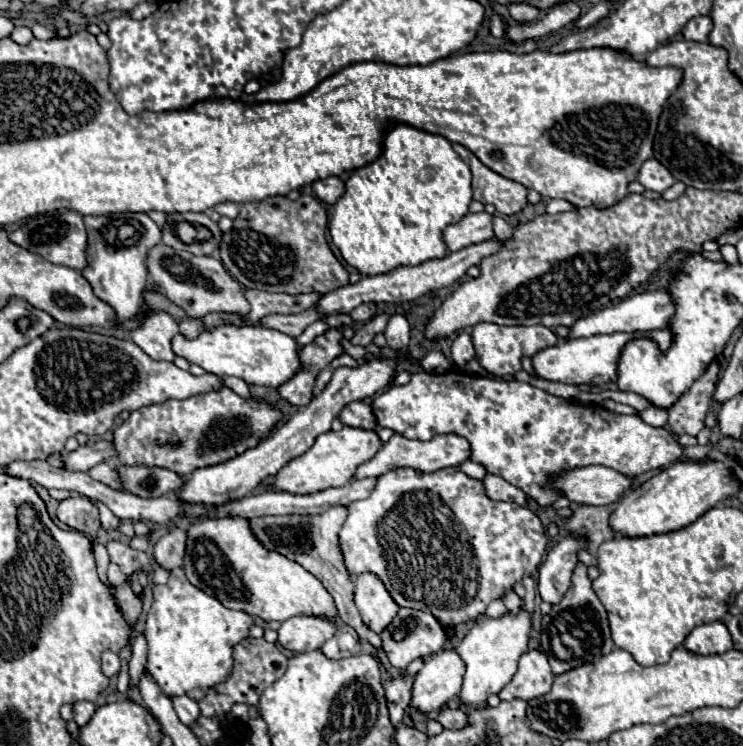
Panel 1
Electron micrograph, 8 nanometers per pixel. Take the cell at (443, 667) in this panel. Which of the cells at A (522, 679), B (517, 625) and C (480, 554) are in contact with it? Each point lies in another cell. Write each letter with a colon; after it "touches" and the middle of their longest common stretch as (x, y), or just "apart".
A: apart
B: touches (464, 668)
C: apart

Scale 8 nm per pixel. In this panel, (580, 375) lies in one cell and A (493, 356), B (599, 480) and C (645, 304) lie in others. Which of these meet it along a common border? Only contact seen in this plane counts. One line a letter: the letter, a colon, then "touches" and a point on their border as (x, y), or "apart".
A: touches (545, 347)
B: apart
C: touches (616, 332)

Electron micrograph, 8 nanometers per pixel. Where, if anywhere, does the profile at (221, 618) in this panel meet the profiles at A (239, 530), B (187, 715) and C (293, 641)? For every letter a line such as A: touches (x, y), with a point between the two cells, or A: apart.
A: touches (212, 595)
B: touches (187, 696)
C: apart

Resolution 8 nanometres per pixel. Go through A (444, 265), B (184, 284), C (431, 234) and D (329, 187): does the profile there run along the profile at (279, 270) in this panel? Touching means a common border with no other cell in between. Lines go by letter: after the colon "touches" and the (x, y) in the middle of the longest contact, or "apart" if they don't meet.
A: touches (336, 289)
B: touches (229, 273)
C: touches (327, 219)
D: touches (319, 200)

